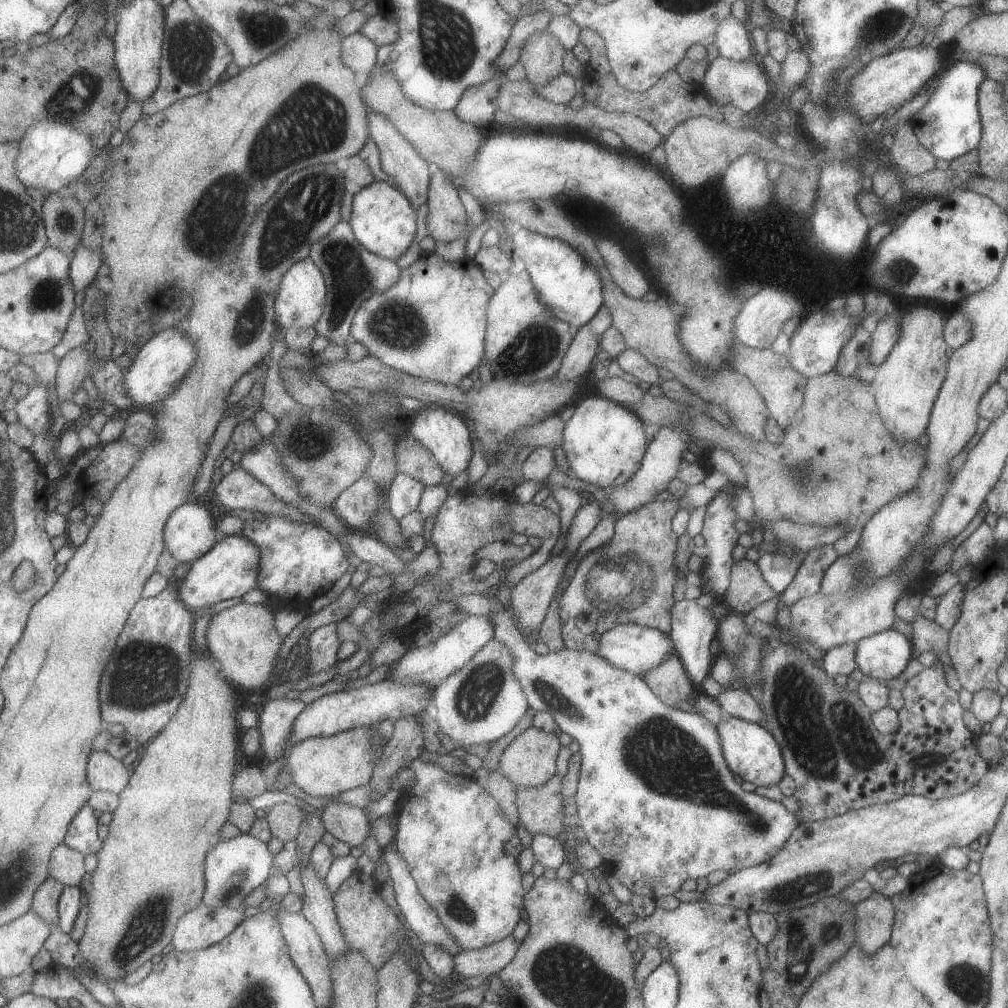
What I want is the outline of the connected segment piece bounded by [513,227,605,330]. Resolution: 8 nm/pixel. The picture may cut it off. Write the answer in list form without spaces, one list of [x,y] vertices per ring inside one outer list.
[[[518,227],[513,234],[514,238],[514,257],[519,257],[525,263],[527,271],[533,277],[534,284],[537,286],[538,296],[542,302],[552,308],[554,316],[574,324],[579,330],[585,327],[586,322],[594,318],[594,314],[600,310],[604,298],[604,282],[598,268],[590,264],[566,240],[552,238],[532,232],[525,227]]]

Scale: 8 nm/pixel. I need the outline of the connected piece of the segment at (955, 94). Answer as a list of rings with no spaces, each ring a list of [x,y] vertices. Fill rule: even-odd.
[[[954,62],[946,72],[933,81],[934,88],[927,103],[912,117],[910,124],[922,147],[926,148],[926,151],[929,151],[934,158],[951,162],[980,145],[983,129],[979,112],[978,90],[986,78],[986,72],[980,68],[980,64]]]

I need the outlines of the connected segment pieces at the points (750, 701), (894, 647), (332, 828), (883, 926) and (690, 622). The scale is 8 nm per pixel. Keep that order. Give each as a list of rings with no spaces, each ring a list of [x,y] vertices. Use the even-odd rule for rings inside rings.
[[[726,688],[716,702],[728,715],[756,724],[762,722],[762,708],[747,690]]]
[[[894,629],[862,638],[857,643],[856,664],[874,680],[894,680],[916,657],[911,640]]]
[[[330,802],[323,808],[323,820],[327,830],[351,848],[362,848],[372,834],[372,822],[364,808],[352,804]]]
[[[873,891],[854,906],[856,941],[864,954],[874,954],[889,944],[894,925],[894,906],[890,897]]]
[[[681,600],[674,602],[672,611],[672,625],[669,636],[674,644],[675,653],[679,656],[688,677],[697,689],[700,689],[706,676],[710,675],[713,666],[710,644],[718,633],[718,622],[712,614],[710,607],[703,608],[698,605],[697,600]]]

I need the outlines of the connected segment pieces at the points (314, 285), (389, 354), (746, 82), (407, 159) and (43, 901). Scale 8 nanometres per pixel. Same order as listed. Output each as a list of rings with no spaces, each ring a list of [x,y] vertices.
[[[311,257],[298,262],[296,266],[290,268],[290,272],[286,272],[282,288],[277,295],[276,312],[279,323],[286,330],[315,328],[324,318],[329,292],[329,284],[324,272]]]
[[[436,252],[424,253],[412,266],[403,270],[403,276],[396,286],[392,286],[388,292],[374,295],[360,308],[354,320],[353,339],[367,346],[371,355],[393,368],[425,380],[460,386],[460,382],[470,376],[486,356],[488,306],[496,292],[476,260],[465,258],[452,263]]]
[[[718,57],[710,61],[704,80],[700,84],[708,93],[708,97],[714,98],[718,105],[731,104],[744,113],[757,110],[762,106],[772,88],[768,84],[766,73],[762,71],[754,57],[740,61]]]
[[[367,108],[367,110],[369,111],[373,140],[382,152],[384,172],[388,172],[393,183],[410,198],[415,207],[419,209],[422,205],[429,204],[435,167],[420,154],[417,145],[413,144],[390,118],[386,118],[384,114],[378,114],[372,108]]]
[[[51,878],[42,884],[35,897],[33,910],[38,910],[53,928],[60,926],[60,904],[64,892],[66,892],[66,886],[60,880]]]

